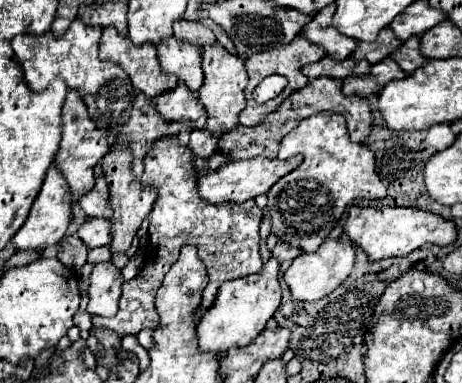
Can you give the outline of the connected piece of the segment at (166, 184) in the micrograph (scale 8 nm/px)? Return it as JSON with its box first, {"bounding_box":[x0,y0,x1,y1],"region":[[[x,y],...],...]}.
{"bounding_box":[92,136,262,336],"region":[[[168,136],[154,142],[152,150],[146,154],[142,180],[158,188],[158,200],[154,202],[154,208],[150,212],[150,228],[148,228],[152,248],[148,250],[140,274],[124,284],[118,314],[114,318],[92,316],[92,326],[108,328],[118,336],[128,336],[128,334],[136,336],[144,328],[156,328],[158,326],[158,312],[154,308],[156,290],[162,286],[164,276],[168,274],[170,266],[178,260],[180,248],[186,244],[198,246],[198,254],[210,274],[210,282],[202,294],[200,314],[212,306],[222,282],[242,278],[248,272],[260,270],[262,258],[258,252],[258,242],[260,242],[258,228],[262,220],[262,210],[254,204],[254,200],[246,200],[240,204],[224,202],[222,206],[214,206],[202,200],[196,188],[198,178],[192,162],[194,162],[192,150]]]}

